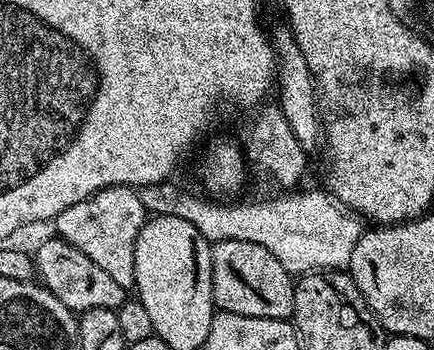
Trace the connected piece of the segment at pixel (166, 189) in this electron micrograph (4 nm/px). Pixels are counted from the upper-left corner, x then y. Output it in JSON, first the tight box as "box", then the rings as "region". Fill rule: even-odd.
{"box":[138,181,365,275],"region":[[[166,181],[142,186],[138,195],[152,216],[188,220],[203,238],[212,243],[225,239],[257,243],[272,252],[293,275],[302,275],[348,268],[357,239],[365,231],[364,220],[358,214],[345,210],[331,193],[319,189],[283,193],[265,201],[225,204],[197,197],[173,184],[173,181]]]}

